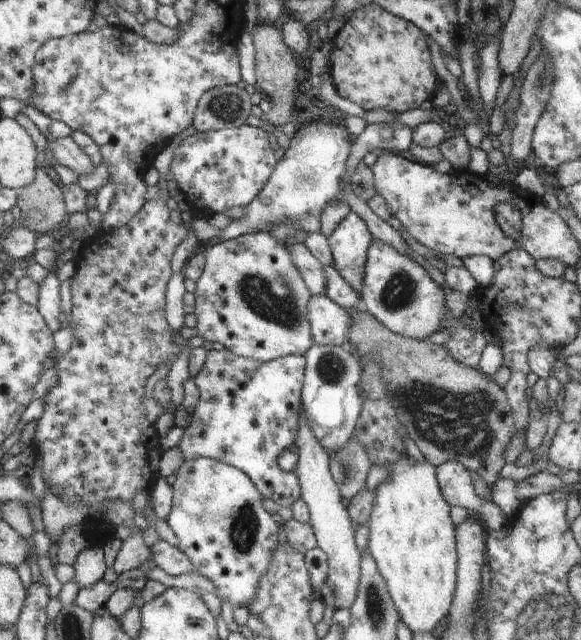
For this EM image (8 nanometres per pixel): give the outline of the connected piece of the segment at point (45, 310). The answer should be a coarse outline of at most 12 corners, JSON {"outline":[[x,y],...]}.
{"outline":[[49,271],[35,306],[52,331],[60,322],[61,282]]}

